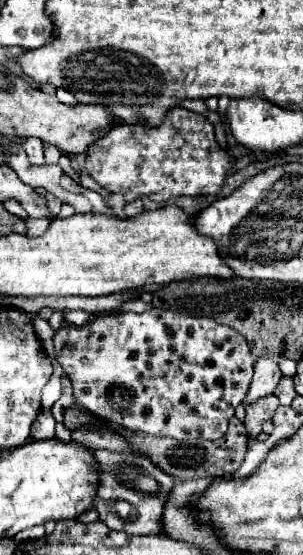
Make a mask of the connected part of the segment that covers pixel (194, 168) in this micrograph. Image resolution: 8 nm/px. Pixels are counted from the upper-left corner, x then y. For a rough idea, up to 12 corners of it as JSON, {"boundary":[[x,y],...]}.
{"boundary":[[204,114],[116,122],[84,170],[126,202],[218,194],[236,158]]}

